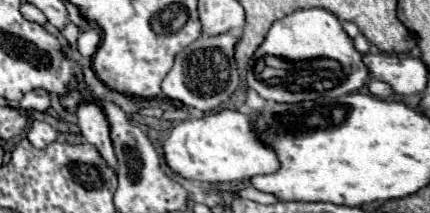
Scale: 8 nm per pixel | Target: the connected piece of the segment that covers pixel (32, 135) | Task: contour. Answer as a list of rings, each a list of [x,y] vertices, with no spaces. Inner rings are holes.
[[[34,121],[32,127],[30,127],[30,131],[28,131],[28,141],[30,141],[34,147],[38,147],[38,149],[44,149],[44,147],[48,147],[50,143],[54,143],[56,137],[58,137],[58,131],[52,129],[52,127],[50,127],[48,123],[44,123],[44,121]]]

